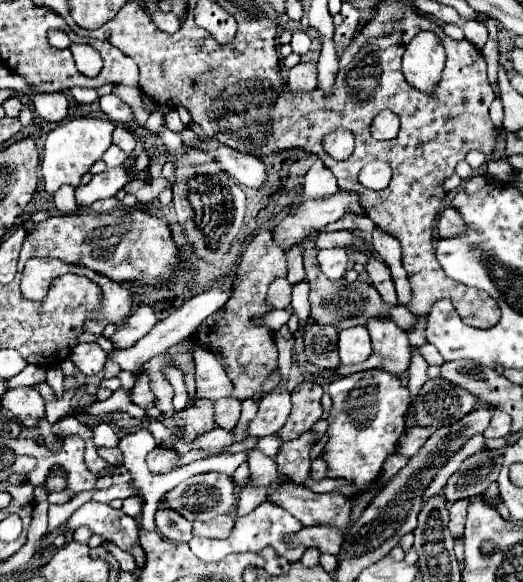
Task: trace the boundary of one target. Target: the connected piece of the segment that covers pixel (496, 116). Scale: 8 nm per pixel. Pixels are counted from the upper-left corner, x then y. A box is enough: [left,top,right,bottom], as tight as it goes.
[489,97,507,138]

